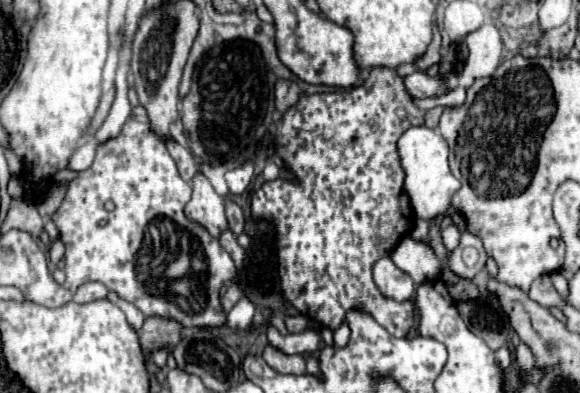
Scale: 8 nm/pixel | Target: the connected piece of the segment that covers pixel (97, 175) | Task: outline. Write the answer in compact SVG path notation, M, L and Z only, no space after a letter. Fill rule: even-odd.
M128 118L126 124L122 126L122 132L116 138L106 140L104 144L98 146L96 150L96 158L92 162L92 166L84 172L80 172L70 184L68 184L68 192L66 198L62 202L62 206L58 208L58 212L52 216L60 238L66 246L66 282L64 286L70 292L76 292L78 286L86 284L86 282L102 282L108 290L116 292L120 298L124 298L126 302L134 304L146 318L150 316L162 316L162 318L174 318L178 320L184 328L220 328L226 326L226 312L222 310L220 304L220 288L224 284L224 280L232 280L236 276L236 266L230 258L230 254L220 246L220 242L212 236L208 236L208 232L204 232L204 228L200 228L198 224L192 224L186 216L184 216L184 206L190 200L192 188L188 182L184 182L178 174L178 168L174 164L174 160L170 158L166 146L162 140L158 140L158 136L152 132L152 128L148 124L136 122L134 118ZM112 200L114 202L114 210L106 212L104 204ZM188 250L188 254L204 254L204 264L208 270L208 282L204 288L204 308L196 314L184 310L180 306L180 298L172 296L168 292L168 284L164 280L164 272L168 268L170 262L174 262L178 258L178 252Z

